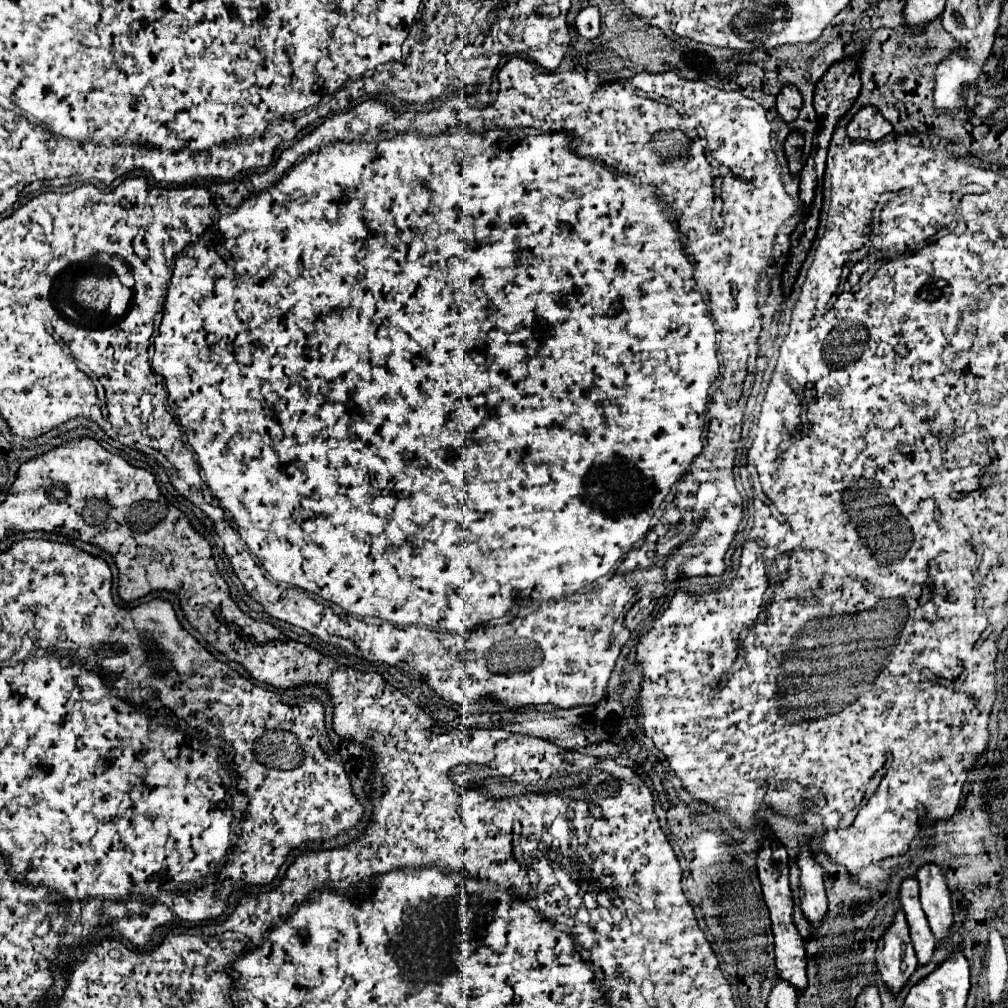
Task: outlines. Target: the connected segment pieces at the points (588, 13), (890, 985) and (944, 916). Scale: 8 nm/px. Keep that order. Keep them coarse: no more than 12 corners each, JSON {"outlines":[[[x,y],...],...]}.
{"outlines":[[[584,8],[574,26],[580,36],[594,40],[600,34],[600,12]],[[902,910],[878,944],[884,986],[898,994],[918,966]],[[936,864],[918,870],[922,910],[936,940],[950,936],[950,890]]]}

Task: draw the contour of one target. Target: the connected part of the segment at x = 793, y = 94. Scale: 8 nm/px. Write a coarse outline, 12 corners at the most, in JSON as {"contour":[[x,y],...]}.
{"contour":[[784,86],[776,108],[784,122],[796,118],[802,108],[798,88]]}

